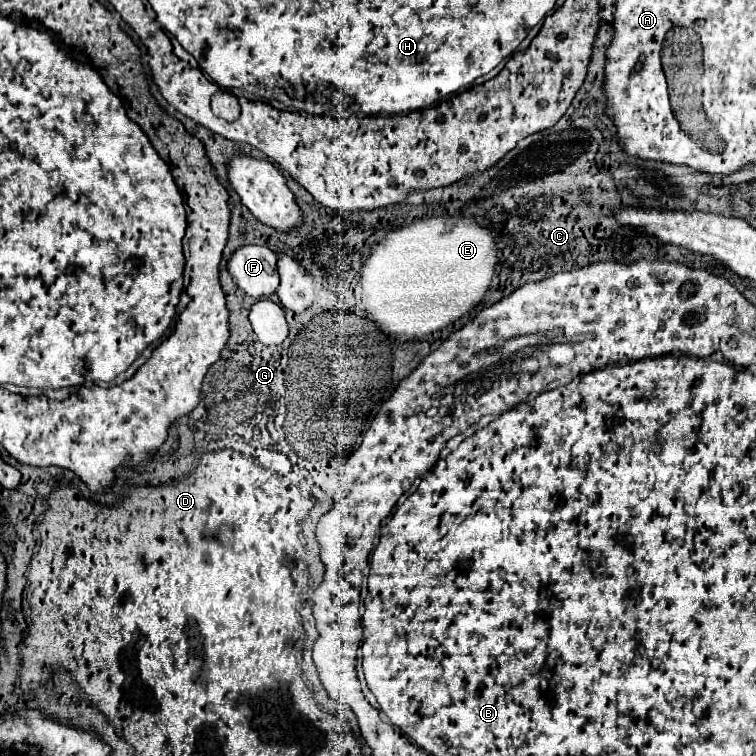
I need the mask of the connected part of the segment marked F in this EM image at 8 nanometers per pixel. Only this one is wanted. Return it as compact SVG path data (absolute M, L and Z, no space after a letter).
M240 246L228 258L228 272L248 296L262 300L276 292L276 254L268 246Z

